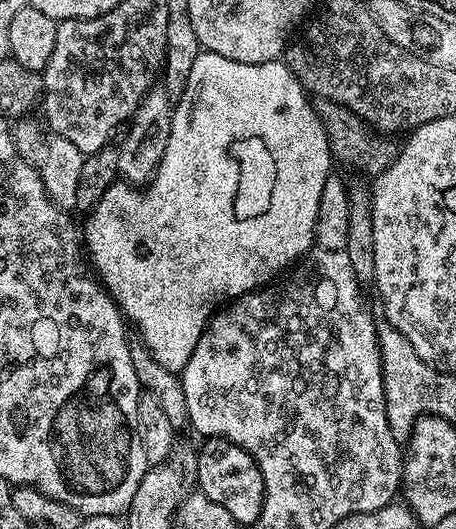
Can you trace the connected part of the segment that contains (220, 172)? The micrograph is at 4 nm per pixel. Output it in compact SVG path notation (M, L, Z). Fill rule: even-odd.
M202 51L191 67L191 76L187 79L183 95L176 102L173 110L173 139L167 143L167 151L153 180L146 189L134 187L128 181L114 181L111 187L107 187L103 199L99 199L97 206L86 216L89 218L86 219L85 225L83 221L83 248L92 272L112 295L113 301L121 310L121 316L132 328L133 325L137 328L136 336L145 342L153 358L167 371L180 374L181 370L187 367L191 351L195 351L195 343L199 343L199 339L205 334L209 327L209 318L218 306L244 297L245 294L280 278L286 270L296 266L297 262L314 248L313 232L315 219L319 215L319 199L323 199L323 183L327 183L332 170L329 168L334 168L335 162L321 117L317 114L314 102L309 100L310 94L297 75L289 70L284 60L243 63L224 58L223 55Z

